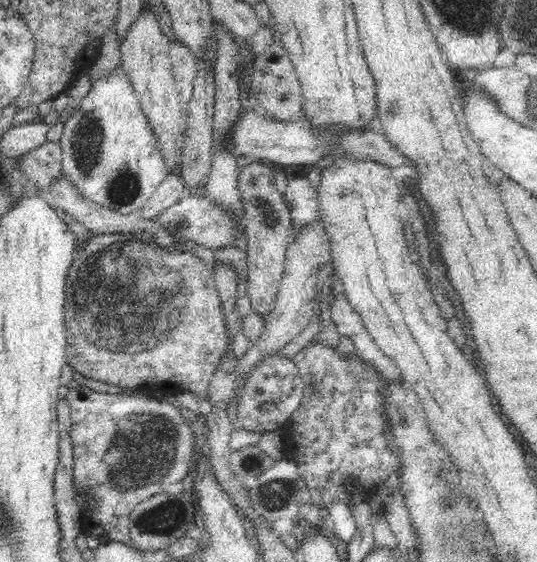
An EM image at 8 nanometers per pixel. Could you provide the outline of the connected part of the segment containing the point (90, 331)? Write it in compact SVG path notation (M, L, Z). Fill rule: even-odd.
M149 232L116 233L116 234L95 234L89 239L83 251L76 256L71 265L65 280L65 315L66 327L66 363L83 377L117 385L126 389L143 389L151 394L178 394L189 391L201 399L208 399L209 380L212 373L225 358L228 352L228 331L224 322L222 301L218 296L218 289L213 283L212 271L205 265L203 258L200 258L192 251L169 252L165 248L153 242L153 234Z

